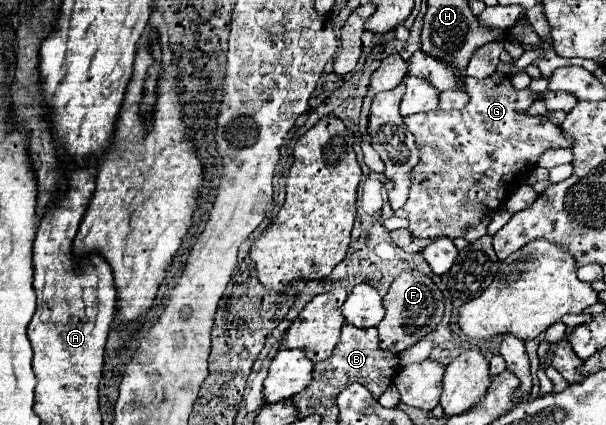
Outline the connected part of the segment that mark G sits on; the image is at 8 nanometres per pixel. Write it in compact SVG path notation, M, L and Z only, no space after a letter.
M495 71L491 77L485 77L485 79L467 77L467 79L465 79L465 91L467 91L467 95L469 95L469 105L467 105L465 109L461 109L461 111L441 111L441 109L435 109L435 111L431 111L431 113L417 113L417 115L405 117L405 125L409 127L409 131L415 135L417 143L421 145L421 161L419 161L419 165L417 165L417 167L413 169L413 173L411 173L413 181L411 181L409 199L407 199L407 203L405 203L399 211L395 211L395 215L397 215L397 217L405 217L405 219L409 221L409 231L411 231L415 237L421 237L421 239L425 239L425 237L427 237L427 239L437 239L437 237L441 237L441 235L451 237L451 239L463 237L469 225L477 225L483 215L491 215L493 211L497 211L497 209L507 201L509 193L511 193L513 189L517 189L517 185L521 183L523 175L527 173L527 167L533 167L533 165L537 163L537 157L539 157L541 153L545 153L547 149L559 149L559 147L565 147L565 149L567 149L567 147L571 147L571 143L569 143L569 139L563 135L563 131L561 131L557 125L551 123L549 119L545 119L545 117L529 117L529 115L521 113L521 111L525 111L525 109L529 107L529 89L523 89L523 91L513 89L511 77L507 77L505 73L497 73L497 71Z

